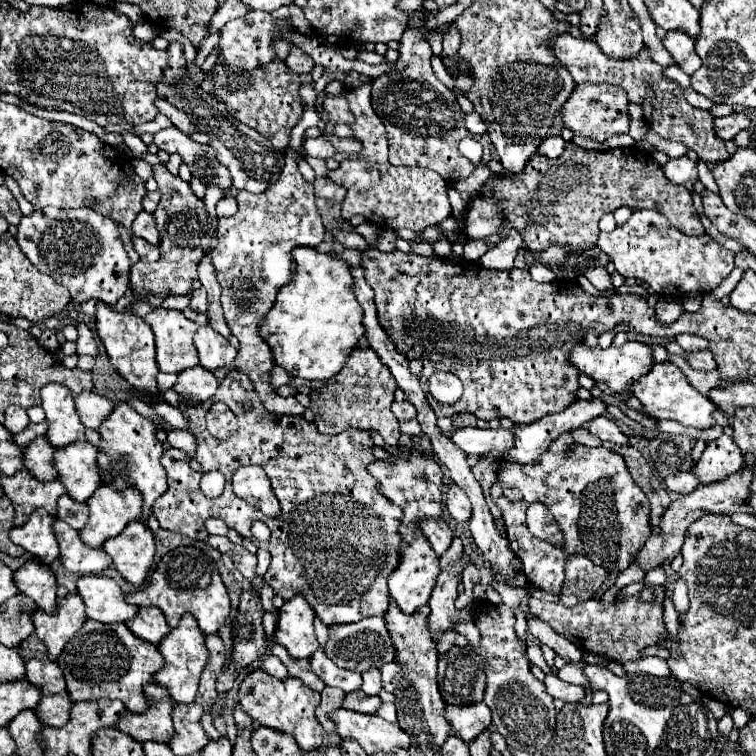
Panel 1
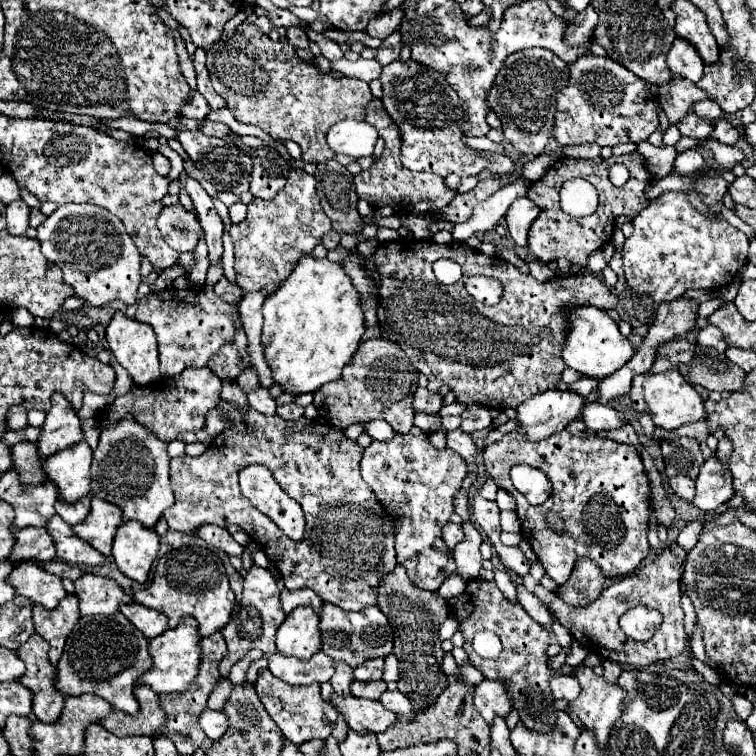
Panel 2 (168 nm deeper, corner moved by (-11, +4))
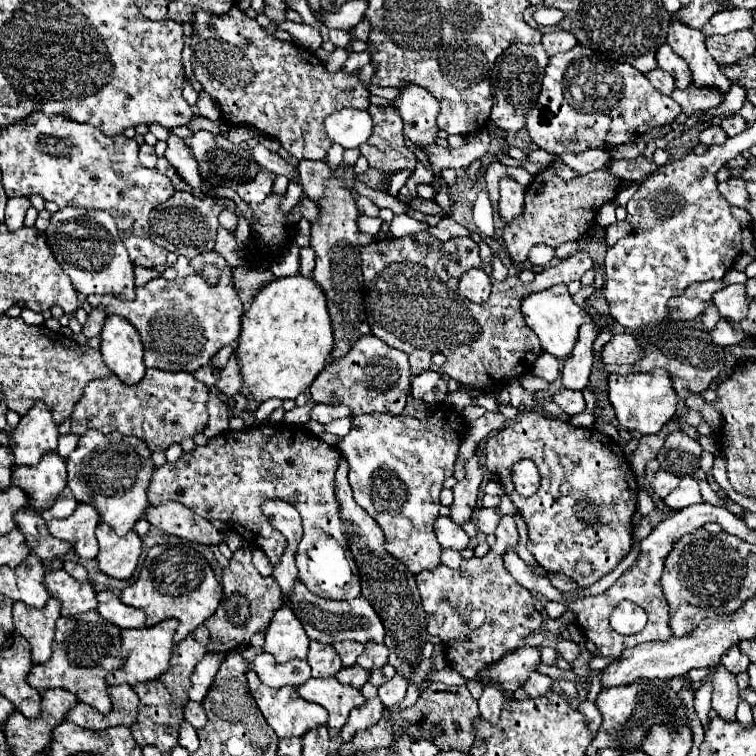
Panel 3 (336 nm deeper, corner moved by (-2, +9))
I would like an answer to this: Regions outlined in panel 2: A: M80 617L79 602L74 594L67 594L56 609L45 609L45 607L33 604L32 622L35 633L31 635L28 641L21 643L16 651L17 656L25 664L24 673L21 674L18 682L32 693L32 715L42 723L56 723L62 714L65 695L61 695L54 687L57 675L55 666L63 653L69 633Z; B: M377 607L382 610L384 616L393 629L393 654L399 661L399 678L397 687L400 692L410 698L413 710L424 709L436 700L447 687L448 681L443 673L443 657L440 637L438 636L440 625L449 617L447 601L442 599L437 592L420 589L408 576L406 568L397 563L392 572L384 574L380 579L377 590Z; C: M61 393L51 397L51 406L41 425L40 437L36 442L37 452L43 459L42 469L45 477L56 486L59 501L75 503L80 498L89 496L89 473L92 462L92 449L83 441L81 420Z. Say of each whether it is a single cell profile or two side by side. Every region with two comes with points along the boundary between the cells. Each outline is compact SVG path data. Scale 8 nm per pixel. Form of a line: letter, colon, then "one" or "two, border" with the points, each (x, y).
A: two, border (35, 631), (48, 643), (47, 659), (54, 666)
B: one
C: two, border (82, 441), (80, 440), (43, 459)

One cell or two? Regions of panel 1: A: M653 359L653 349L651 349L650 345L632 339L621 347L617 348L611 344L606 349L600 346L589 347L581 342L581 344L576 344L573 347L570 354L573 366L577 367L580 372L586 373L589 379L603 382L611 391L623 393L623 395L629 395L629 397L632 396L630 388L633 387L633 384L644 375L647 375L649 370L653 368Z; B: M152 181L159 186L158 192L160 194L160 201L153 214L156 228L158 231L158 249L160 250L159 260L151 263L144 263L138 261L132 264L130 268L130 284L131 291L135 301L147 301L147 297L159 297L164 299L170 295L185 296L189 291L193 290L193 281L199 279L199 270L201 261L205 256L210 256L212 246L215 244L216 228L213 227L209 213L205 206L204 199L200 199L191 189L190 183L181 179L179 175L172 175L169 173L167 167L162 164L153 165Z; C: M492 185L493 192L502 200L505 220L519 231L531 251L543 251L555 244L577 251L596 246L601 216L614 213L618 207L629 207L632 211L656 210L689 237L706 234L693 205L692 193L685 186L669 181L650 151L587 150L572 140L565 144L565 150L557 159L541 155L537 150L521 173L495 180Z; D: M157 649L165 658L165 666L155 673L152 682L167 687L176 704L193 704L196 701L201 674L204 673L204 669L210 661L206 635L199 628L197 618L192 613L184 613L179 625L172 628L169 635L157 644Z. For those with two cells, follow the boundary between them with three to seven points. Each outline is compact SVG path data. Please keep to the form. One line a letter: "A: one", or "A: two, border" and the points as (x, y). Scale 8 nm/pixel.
A: one
B: one
C: one
D: one

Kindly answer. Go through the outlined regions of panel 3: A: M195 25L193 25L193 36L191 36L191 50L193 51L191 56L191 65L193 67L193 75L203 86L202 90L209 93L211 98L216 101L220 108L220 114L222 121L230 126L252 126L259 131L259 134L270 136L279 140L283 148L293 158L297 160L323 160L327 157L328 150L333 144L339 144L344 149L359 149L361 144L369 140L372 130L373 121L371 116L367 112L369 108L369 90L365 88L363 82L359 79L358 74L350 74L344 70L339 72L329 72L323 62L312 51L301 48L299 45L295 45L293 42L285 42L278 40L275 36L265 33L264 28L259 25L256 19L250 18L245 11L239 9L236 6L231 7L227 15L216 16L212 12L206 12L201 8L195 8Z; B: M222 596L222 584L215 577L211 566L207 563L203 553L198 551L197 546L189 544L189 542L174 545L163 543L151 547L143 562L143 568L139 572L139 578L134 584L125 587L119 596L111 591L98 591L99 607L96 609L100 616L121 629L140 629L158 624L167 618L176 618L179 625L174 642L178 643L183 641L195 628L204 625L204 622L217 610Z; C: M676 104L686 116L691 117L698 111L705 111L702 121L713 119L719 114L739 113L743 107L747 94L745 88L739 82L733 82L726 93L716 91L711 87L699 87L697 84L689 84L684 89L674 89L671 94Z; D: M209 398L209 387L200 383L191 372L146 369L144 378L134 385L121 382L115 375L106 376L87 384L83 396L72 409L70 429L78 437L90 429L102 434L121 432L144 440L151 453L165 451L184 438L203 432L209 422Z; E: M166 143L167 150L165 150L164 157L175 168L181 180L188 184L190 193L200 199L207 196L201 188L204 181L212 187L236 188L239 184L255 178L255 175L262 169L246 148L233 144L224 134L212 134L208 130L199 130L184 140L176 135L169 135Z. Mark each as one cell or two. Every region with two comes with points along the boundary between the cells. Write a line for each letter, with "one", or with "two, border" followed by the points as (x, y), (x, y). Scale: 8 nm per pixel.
A: two, border (366, 110), (345, 107), (333, 111), (322, 122), (325, 135), (332, 142)
B: two, border (119, 596), (125, 603), (139, 607), (144, 612), (146, 626)
C: two, border (724, 93), (723, 101), (718, 106), (705, 111)
D: one
E: two, border (184, 140), (184, 143), (192, 151), (198, 172), (203, 181)

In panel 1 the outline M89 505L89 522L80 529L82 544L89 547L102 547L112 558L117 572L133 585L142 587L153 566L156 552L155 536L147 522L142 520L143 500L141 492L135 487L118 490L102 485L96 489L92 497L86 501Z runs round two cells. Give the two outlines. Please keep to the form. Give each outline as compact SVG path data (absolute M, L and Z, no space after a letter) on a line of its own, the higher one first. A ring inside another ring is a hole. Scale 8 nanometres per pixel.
M104 484L96 489L93 496L89 497L86 502L90 509L89 522L83 529L80 529L79 536L81 536L82 544L87 544L89 547L102 547L105 541L122 533L129 523L142 520L143 500L141 492L138 492L135 487L118 490Z
M144 520L132 521L102 549L112 558L117 572L133 585L142 587L153 566L155 536Z

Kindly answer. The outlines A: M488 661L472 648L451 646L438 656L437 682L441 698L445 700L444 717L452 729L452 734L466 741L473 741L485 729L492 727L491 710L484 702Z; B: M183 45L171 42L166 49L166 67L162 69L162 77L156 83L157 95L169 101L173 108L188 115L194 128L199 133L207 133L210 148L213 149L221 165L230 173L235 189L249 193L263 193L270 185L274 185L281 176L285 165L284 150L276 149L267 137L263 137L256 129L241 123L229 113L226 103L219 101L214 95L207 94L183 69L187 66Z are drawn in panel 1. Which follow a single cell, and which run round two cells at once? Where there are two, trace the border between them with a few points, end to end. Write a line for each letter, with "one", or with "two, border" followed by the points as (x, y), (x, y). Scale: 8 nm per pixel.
A: two, border (483, 702), (480, 701), (466, 705), (446, 704)
B: one

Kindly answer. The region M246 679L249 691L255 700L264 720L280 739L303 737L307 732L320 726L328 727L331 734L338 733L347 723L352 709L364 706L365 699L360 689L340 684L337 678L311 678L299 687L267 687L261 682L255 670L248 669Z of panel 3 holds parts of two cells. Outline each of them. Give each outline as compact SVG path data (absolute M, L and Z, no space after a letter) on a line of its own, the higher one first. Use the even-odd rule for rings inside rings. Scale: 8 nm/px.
M248 669L246 679L249 685L249 691L255 700L264 720L271 726L272 731L280 739L291 737L303 737L307 732L320 726L326 726L328 722L328 713L323 706L309 702L297 693L297 687L284 686L281 688L267 687L261 682L255 670Z
M334 677L311 678L297 687L297 693L301 698L327 710L327 727L331 734L343 728L352 709L361 708L365 703L360 689L340 684Z

